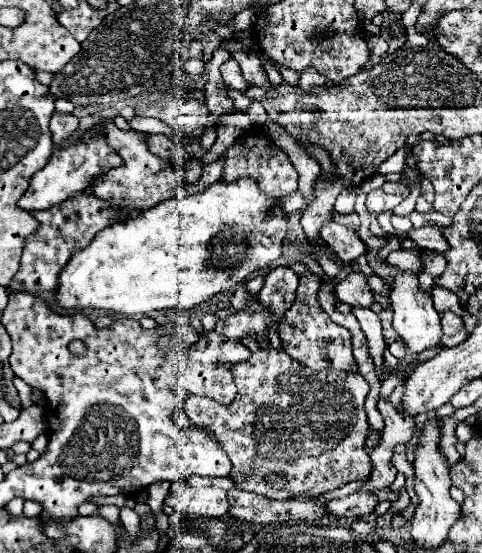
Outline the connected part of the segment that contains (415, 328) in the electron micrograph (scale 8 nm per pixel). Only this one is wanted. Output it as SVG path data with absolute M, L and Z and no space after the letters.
M368 249L366 259L368 265L374 269L374 273L390 287L390 303L394 311L394 329L402 337L402 341L408 345L412 353L420 353L426 347L434 347L440 343L440 315L436 315L432 293L420 289L418 283L418 271L404 271L400 267L390 265L386 259L378 257L380 249Z

